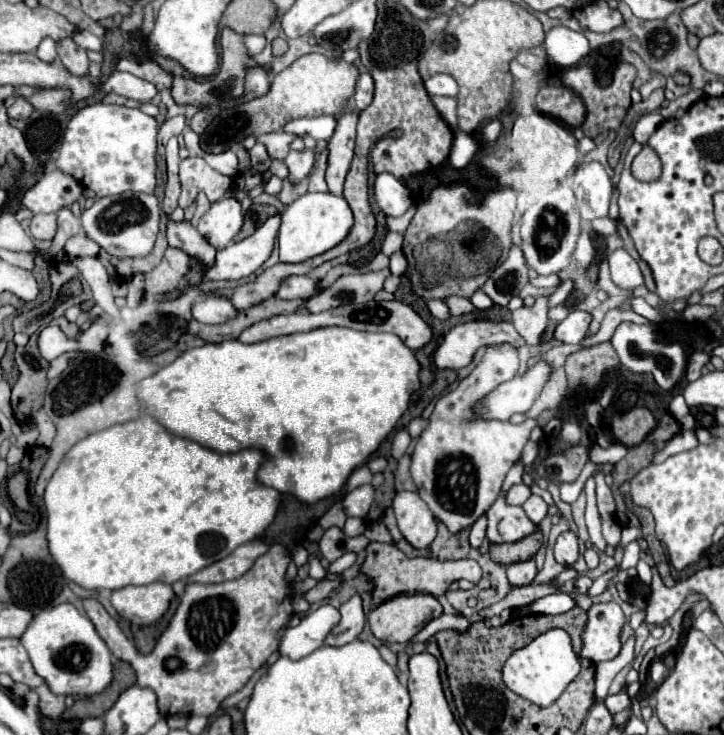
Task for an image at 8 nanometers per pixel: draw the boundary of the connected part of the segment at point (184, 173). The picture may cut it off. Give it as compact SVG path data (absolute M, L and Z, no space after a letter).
M188 157L180 161L180 181L180 207L184 209L196 201L196 195L200 191L206 193L208 201L218 201L226 191L232 189L232 177L224 177L214 171L202 157Z

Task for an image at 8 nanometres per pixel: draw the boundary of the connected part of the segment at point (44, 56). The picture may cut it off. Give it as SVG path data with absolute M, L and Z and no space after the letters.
M44 39L36 51L36 57L44 63L54 63L58 59L58 53L56 53L56 43L52 39Z

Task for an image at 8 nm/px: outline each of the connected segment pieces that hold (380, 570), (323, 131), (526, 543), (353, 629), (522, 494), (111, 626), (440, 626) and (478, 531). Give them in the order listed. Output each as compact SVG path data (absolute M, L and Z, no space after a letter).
M370 543L366 547L366 559L360 567L364 575L368 575L374 581L374 591L372 591L372 605L378 607L386 603L388 599L400 595L400 593L424 593L424 595L434 595L440 597L446 593L448 585L458 579L468 579L472 583L480 581L480 565L476 561L464 559L464 561L434 561L434 559L408 559L400 549L396 549L390 543Z
M322 115L322 117L304 117L304 119L296 119L296 121L290 121L284 131L286 133L292 133L292 135L300 135L300 137L314 137L316 141L318 139L324 139L328 141L332 137L336 129L336 119L330 117L330 115Z
M536 531L532 533L532 537L524 537L524 541L516 541L508 545L490 545L490 557L498 565L508 567L512 563L534 559L540 547L542 547L542 533Z
M354 595L348 603L344 603L340 607L340 621L326 635L324 643L326 645L336 645L336 647L346 645L346 643L354 641L362 633L364 623L366 623L366 615L362 611L362 599L358 595Z
M520 483L520 485L514 485L514 487L508 491L506 501L508 501L510 505L524 505L524 501L526 501L530 495L532 495L530 487L524 485L524 483Z
M272 545L240 579L214 585L186 583L172 623L158 639L156 649L148 655L138 653L98 599L84 599L84 609L114 657L128 661L136 671L138 685L156 693L158 709L164 717L176 713L210 717L218 711L220 703L240 691L256 669L278 649L284 625L292 615L292 591L284 579L286 567L286 549Z
M452 613L452 615L442 615L442 617L436 617L432 619L412 641L418 641L418 643L424 643L426 639L430 639L434 633L438 631L444 631L444 629L452 629L452 631L458 631L458 633L466 633L470 629L470 619L460 615L460 613Z
M482 515L482 517L470 527L470 543L476 543L476 547L480 547L482 541L486 539L486 527L488 527L488 519L486 519L486 515Z

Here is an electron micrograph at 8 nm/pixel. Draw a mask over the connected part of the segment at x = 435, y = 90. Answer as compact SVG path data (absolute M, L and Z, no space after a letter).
M436 73L430 79L424 81L424 87L428 91L428 95L446 95L446 97L456 97L458 93L458 85L454 81L454 77L446 75L446 73Z

